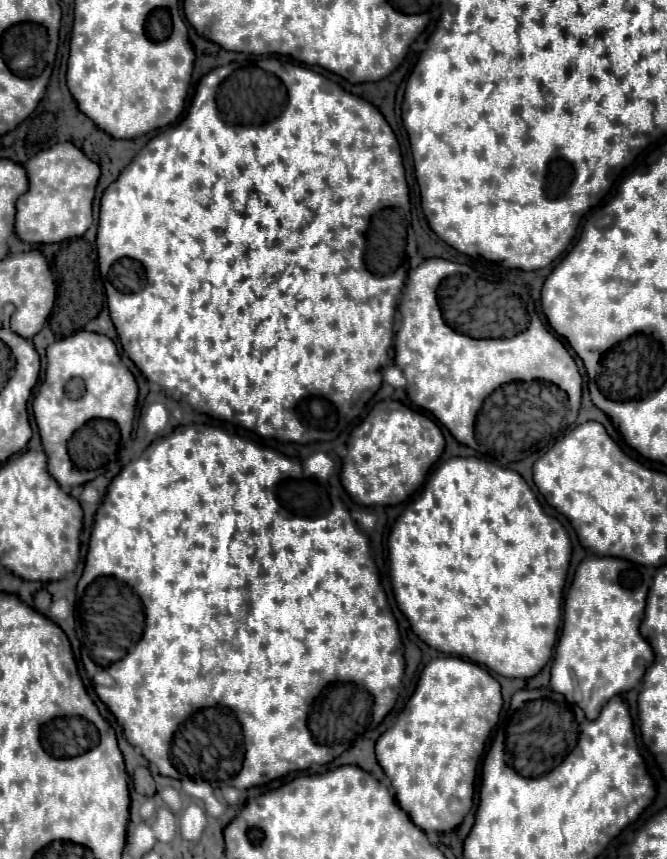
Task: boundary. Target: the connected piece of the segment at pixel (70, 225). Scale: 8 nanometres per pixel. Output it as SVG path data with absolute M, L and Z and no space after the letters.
M58 143L40 151L24 167L28 173L28 191L16 201L14 231L18 239L30 245L46 245L82 237L92 225L92 201L100 167L86 159L72 143Z

